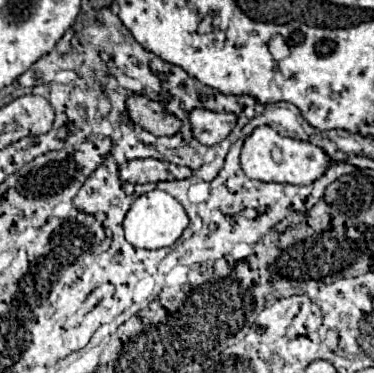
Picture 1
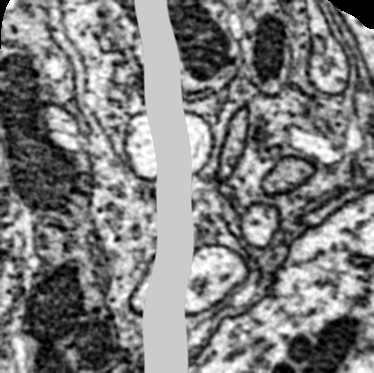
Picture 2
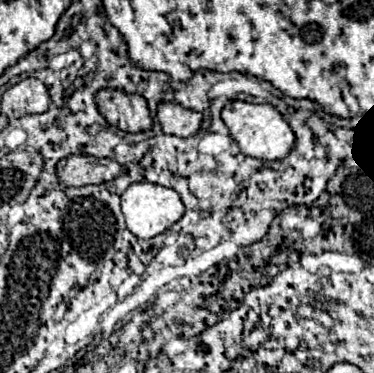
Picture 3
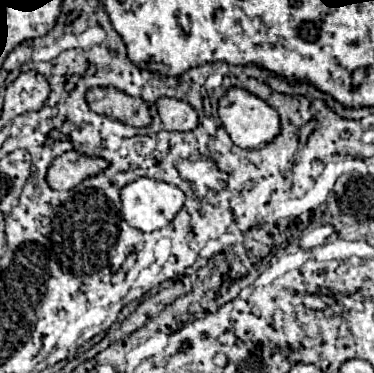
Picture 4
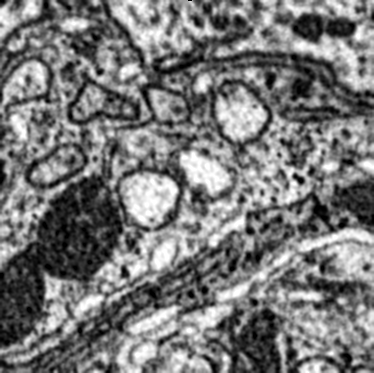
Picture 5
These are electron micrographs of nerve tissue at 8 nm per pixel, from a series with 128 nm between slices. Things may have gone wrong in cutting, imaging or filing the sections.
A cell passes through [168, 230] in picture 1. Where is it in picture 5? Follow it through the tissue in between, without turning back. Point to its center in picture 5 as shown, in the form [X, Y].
[150, 199]

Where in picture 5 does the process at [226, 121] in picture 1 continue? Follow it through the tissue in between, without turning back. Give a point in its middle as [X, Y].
[169, 108]

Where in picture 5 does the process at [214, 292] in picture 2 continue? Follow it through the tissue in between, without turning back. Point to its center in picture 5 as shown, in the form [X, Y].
[241, 116]

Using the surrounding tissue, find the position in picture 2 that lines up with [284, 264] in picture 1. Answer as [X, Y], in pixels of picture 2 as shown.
[65, 246]

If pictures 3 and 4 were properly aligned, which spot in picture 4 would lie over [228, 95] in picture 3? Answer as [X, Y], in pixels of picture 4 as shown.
[228, 95]

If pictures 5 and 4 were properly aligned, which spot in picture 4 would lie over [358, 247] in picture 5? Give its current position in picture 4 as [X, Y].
[358, 248]

